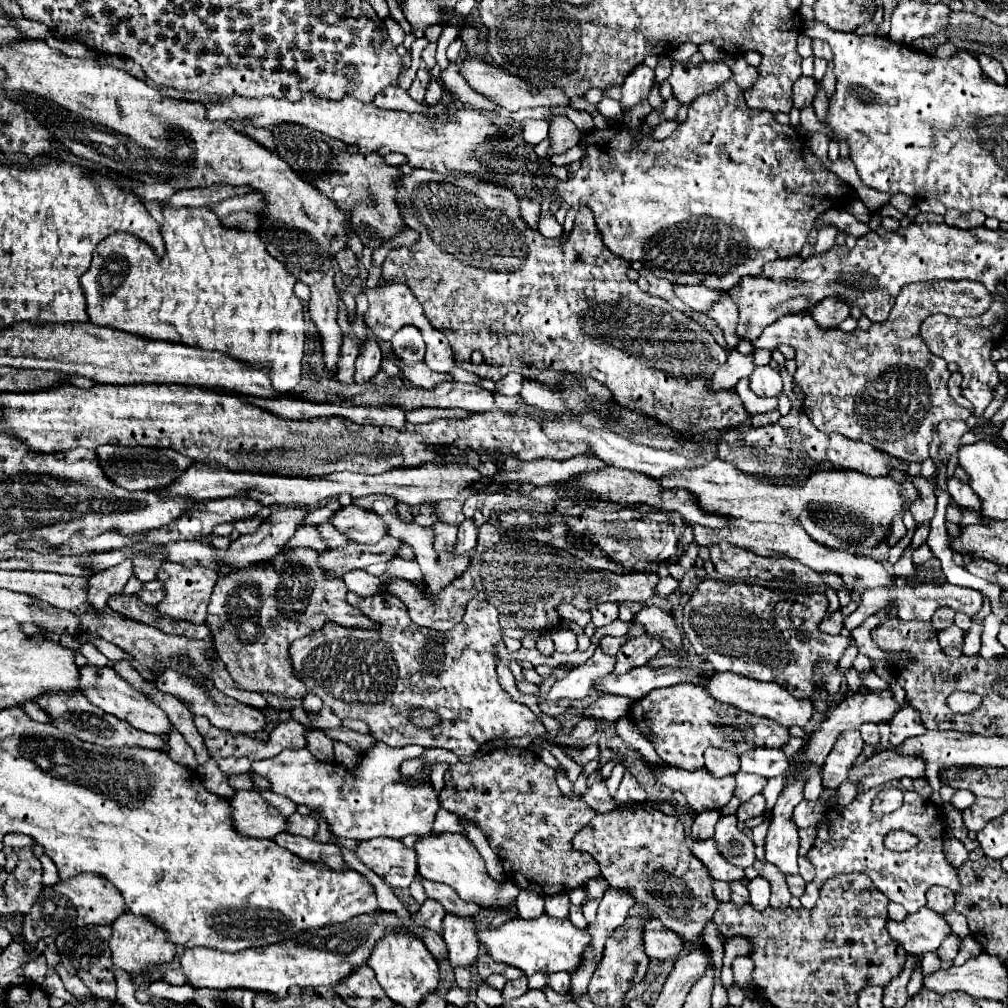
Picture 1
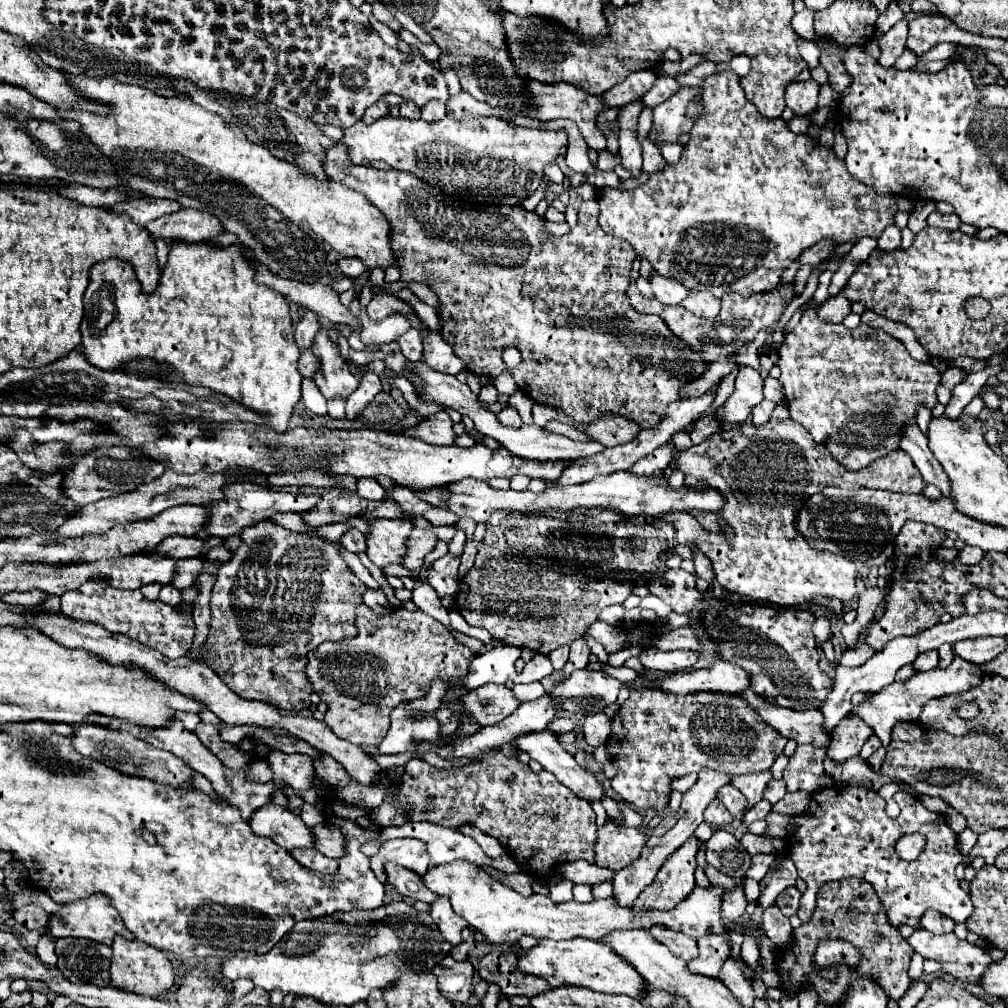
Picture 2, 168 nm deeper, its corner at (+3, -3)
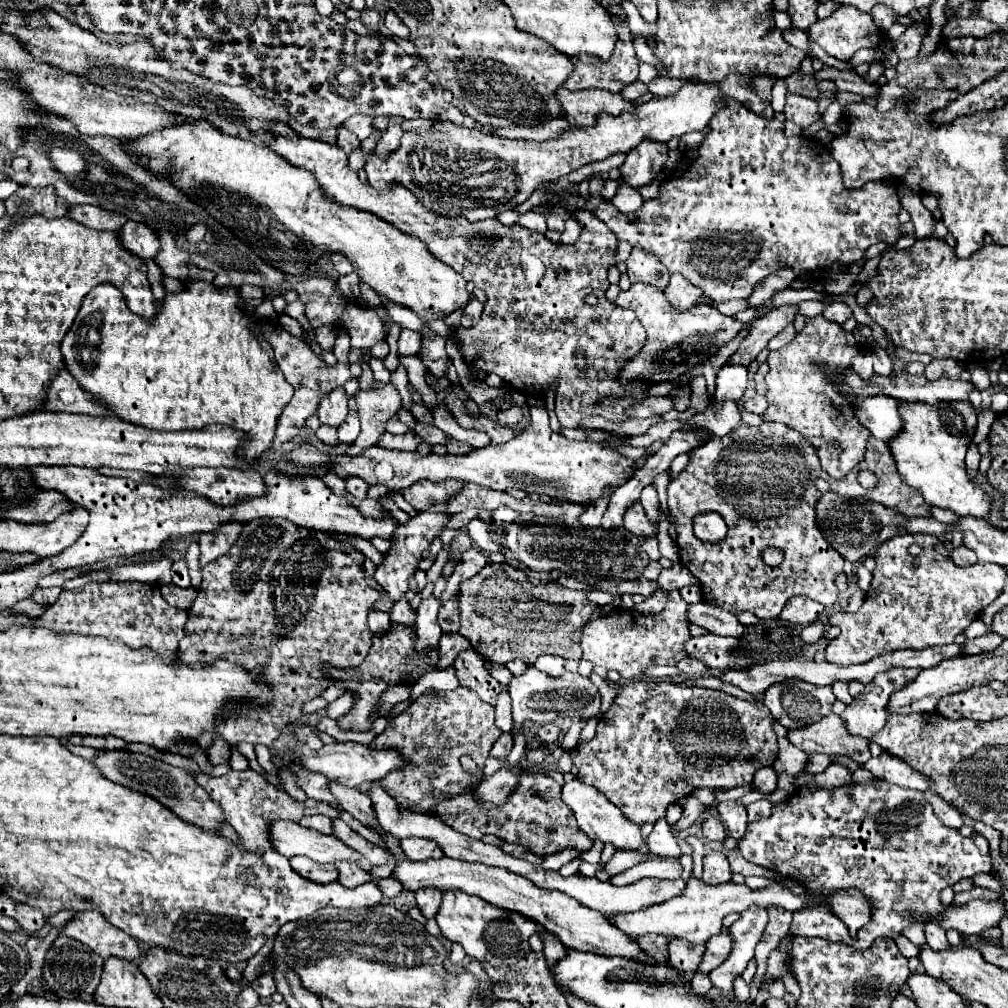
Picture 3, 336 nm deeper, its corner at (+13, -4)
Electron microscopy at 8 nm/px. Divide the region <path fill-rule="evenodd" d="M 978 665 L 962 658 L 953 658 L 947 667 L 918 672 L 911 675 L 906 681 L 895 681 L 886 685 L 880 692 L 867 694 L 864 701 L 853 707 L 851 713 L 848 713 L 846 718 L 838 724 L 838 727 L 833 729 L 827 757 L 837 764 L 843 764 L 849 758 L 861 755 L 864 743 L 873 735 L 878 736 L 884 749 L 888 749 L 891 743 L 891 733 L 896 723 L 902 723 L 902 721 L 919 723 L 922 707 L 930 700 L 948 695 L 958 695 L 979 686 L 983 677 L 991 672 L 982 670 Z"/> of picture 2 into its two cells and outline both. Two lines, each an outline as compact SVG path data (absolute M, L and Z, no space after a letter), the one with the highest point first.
M953 658L951 664L947 667L937 667L926 672L918 672L911 675L906 681L895 681L886 685L880 692L867 694L861 704L851 709L851 713L869 724L874 729L875 735L880 739L882 747L888 749L891 743L891 733L896 723L902 723L902 721L919 723L922 707L930 700L948 695L958 695L979 686L983 677L991 672L982 670L978 665L962 658Z
M848 713L832 731L827 757L837 764L843 764L849 758L861 755L864 743L873 735L874 729L869 724L854 713Z

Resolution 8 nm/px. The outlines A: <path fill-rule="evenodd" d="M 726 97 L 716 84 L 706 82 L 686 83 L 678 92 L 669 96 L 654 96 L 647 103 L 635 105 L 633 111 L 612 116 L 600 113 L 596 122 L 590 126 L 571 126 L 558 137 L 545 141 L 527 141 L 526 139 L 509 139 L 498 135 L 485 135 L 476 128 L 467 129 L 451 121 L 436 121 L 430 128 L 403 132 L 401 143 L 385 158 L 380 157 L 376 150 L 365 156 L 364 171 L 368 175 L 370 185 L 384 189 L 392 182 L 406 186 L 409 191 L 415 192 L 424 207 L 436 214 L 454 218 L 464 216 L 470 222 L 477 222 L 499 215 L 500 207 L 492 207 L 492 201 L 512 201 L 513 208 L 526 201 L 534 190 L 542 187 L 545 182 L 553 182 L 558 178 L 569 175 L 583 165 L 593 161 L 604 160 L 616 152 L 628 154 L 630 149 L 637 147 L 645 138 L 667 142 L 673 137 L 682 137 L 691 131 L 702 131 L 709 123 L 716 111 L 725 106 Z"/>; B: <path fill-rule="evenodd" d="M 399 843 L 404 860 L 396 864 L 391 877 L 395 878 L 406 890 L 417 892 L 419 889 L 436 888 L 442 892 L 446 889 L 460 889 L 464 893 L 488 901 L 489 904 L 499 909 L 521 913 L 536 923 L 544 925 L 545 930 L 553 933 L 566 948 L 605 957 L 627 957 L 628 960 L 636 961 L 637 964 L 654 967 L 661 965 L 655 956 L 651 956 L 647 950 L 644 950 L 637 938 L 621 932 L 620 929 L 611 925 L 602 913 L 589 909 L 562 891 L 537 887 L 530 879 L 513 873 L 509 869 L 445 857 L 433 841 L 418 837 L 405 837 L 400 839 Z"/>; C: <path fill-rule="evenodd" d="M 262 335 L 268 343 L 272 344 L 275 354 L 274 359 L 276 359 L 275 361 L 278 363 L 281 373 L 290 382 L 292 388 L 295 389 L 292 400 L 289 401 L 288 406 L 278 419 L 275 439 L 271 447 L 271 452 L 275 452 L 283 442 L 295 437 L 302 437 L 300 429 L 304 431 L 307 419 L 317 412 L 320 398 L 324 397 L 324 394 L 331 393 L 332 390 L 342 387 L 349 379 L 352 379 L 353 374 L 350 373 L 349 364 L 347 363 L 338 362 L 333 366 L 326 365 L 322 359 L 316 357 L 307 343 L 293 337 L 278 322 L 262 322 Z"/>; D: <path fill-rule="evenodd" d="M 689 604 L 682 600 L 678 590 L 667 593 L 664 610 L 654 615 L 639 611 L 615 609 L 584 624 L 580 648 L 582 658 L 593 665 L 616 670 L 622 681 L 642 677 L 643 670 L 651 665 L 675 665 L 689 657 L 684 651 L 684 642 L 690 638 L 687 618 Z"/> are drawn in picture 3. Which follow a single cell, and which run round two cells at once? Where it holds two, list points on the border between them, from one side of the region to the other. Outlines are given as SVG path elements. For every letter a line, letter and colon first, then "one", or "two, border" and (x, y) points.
A: one
B: two, border (443, 856), (428, 860), (404, 860)
C: one
D: one

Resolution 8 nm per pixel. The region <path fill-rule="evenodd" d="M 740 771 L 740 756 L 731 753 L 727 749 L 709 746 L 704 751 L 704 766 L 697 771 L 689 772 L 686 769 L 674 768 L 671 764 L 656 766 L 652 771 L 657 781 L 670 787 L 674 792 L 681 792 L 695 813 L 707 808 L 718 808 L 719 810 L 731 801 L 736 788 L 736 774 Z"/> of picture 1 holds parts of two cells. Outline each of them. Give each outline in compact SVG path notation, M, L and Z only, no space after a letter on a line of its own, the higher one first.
M709 746L704 751L704 766L715 776L737 774L740 771L740 756L727 749Z
M665 764L656 766L652 775L674 792L681 792L695 813L707 808L724 808L731 801L736 788L736 774L715 776L706 766L689 772Z

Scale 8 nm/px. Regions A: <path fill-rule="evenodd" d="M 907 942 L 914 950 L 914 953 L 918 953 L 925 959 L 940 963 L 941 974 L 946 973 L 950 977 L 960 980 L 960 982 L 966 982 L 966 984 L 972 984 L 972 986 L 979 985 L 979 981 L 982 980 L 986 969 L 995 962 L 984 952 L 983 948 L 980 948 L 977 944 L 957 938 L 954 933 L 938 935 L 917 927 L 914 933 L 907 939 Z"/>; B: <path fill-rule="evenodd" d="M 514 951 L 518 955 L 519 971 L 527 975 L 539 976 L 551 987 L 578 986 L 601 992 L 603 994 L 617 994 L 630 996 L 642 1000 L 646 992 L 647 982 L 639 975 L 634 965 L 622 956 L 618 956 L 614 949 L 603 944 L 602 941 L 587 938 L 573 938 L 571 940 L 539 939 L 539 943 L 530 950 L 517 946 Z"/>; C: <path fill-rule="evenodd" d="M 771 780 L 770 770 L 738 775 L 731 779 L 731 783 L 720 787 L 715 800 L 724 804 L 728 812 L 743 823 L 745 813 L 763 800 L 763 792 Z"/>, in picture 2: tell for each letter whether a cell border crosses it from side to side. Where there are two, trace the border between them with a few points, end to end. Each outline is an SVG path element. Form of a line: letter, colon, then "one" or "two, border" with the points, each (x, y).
A: one
B: one
C: two, border (730, 783), (743, 795), (746, 803), (745, 808), (737, 816)

